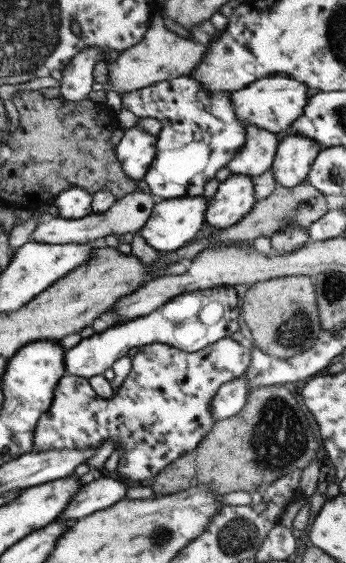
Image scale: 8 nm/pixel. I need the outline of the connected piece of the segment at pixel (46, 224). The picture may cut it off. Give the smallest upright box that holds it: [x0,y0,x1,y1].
[30,189,157,244]

